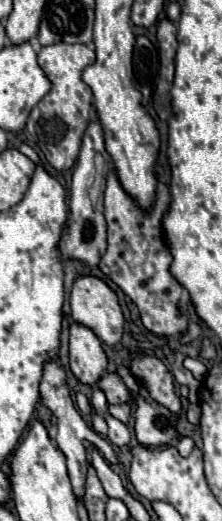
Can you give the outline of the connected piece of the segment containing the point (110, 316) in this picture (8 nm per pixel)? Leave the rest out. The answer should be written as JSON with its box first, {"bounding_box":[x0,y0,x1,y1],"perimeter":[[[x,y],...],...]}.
{"bounding_box":[70,276,124,346],"perimeter":[[[78,276],[74,280],[72,292],[70,292],[70,308],[72,308],[72,312],[70,312],[72,320],[78,322],[78,324],[88,326],[90,330],[94,330],[94,334],[104,344],[114,346],[122,338],[122,332],[124,332],[124,314],[122,314],[122,308],[118,304],[116,292],[104,280],[94,278],[94,276]]]}

